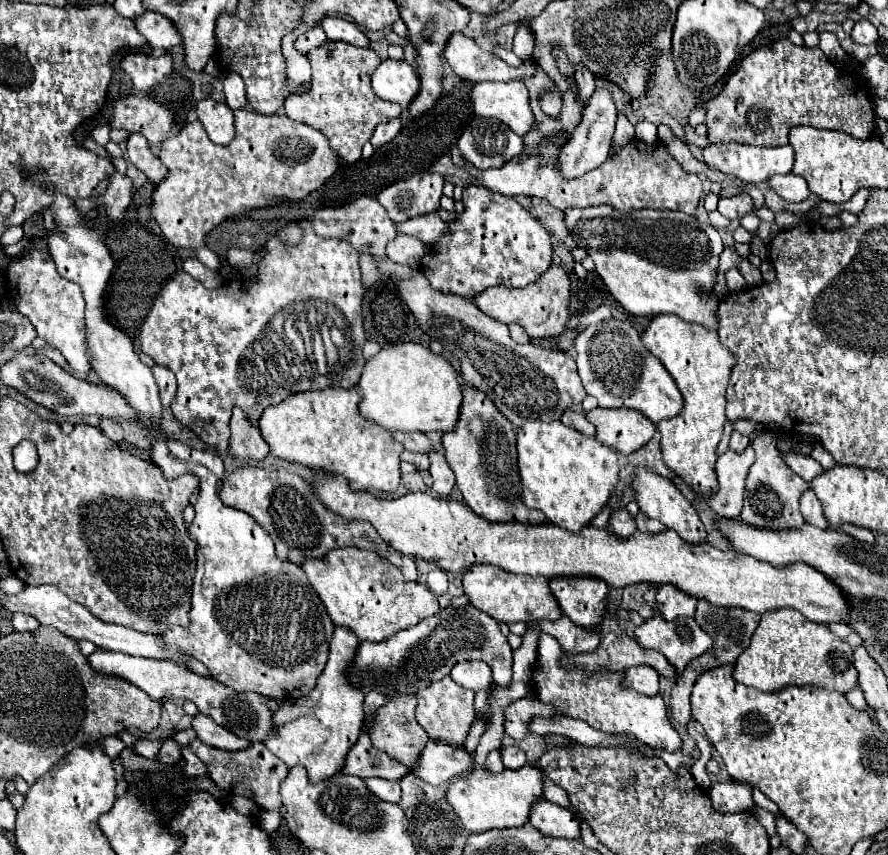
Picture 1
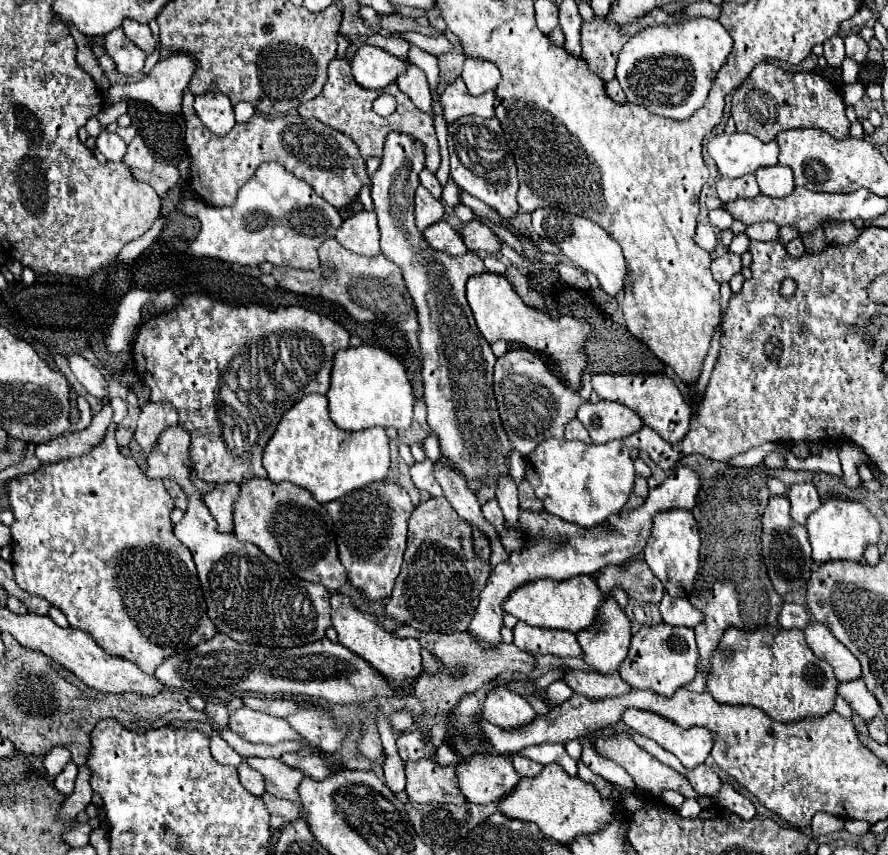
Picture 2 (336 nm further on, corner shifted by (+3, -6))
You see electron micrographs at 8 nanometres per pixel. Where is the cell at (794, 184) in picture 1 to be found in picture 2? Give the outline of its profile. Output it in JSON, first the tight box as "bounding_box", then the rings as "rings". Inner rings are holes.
{"bounding_box":[755,166,795,198],"rings":[[[771,166],[771,168],[759,168],[755,172],[757,184],[763,194],[771,198],[785,198],[793,192],[795,182],[793,182],[793,172],[787,166]]]}

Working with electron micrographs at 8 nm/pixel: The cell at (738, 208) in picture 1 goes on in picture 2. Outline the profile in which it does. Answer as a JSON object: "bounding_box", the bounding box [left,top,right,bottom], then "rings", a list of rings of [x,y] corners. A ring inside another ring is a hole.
{"bounding_box":[717,174,759,202],"rings":[[[747,174],[741,178],[719,178],[717,194],[721,202],[731,202],[735,198],[755,198],[759,194],[759,186],[755,184],[755,176]]]}

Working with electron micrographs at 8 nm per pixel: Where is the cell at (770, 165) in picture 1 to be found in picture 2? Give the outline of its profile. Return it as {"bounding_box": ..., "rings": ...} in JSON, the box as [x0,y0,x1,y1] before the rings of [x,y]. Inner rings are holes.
{"bounding_box":[707,132,779,178],"rings":[[[721,132],[707,142],[707,150],[721,176],[729,178],[753,174],[761,166],[775,166],[779,162],[775,142],[761,142],[743,132]]]}

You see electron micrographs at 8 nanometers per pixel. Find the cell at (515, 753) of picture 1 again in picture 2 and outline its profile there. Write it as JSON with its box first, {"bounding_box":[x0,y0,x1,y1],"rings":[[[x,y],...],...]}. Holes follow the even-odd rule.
{"bounding_box":[513,756,543,778],"rings":[[[515,756],[513,758],[513,766],[515,766],[515,770],[517,770],[517,774],[519,776],[527,776],[527,778],[533,778],[533,776],[537,776],[541,770],[543,770],[543,766],[539,764],[539,762],[533,762],[533,760],[529,760],[529,758],[523,758],[523,756]]]}

